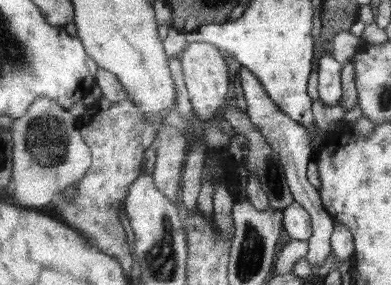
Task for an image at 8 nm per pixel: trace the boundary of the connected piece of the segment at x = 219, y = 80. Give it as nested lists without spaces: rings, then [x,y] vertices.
[[[187,43],[179,58],[184,69],[184,78],[195,114],[203,122],[213,119],[221,107],[226,107],[229,83],[231,83],[229,67],[221,56],[221,49],[212,43]]]

